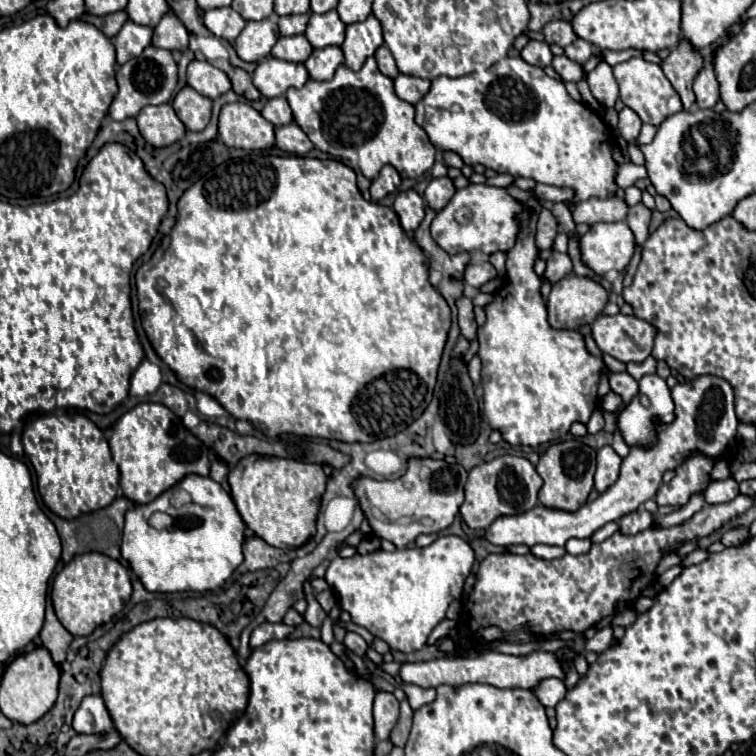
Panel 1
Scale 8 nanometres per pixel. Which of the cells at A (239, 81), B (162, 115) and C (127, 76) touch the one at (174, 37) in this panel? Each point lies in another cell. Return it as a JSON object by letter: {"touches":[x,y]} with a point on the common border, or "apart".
{"A":"apart","B":"apart","C":{"touches":[163,48]}}

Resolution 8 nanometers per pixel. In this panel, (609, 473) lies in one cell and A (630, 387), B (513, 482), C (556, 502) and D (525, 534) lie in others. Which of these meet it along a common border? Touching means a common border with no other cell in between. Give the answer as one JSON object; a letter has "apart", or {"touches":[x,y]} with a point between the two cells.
{"A":"apart","B":"apart","C":{"touches":[595,469]},"D":{"touches":[615,480]}}

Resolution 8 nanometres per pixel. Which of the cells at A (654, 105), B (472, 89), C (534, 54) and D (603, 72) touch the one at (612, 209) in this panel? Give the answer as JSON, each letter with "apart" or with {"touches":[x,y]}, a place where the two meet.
{"A":"apart","B":{"touches":[595,197]},"C":"apart","D":"apart"}

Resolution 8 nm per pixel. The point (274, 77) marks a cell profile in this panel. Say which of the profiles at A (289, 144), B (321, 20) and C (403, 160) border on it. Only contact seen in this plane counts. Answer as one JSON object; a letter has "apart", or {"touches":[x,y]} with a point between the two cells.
{"A":"apart","B":"apart","C":{"touches":[296,87]}}

